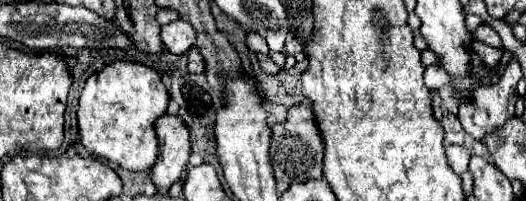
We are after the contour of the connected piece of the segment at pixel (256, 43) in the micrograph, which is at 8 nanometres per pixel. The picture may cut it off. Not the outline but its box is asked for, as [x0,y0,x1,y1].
[246,33,270,55]

